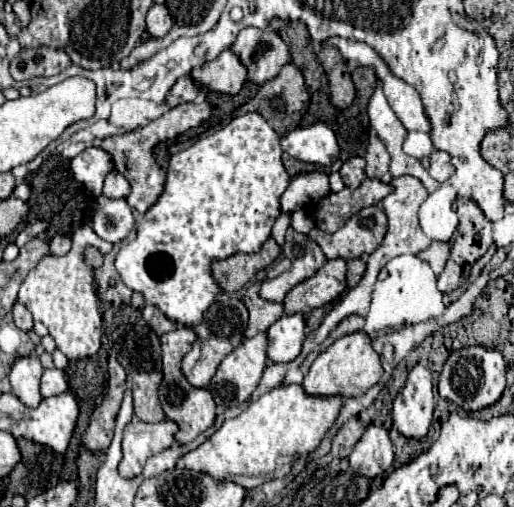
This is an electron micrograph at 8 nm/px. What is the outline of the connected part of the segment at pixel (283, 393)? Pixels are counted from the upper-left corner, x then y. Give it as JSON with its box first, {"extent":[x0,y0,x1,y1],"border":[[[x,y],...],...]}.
{"extent":[180,384,340,490],"border":[[[282,384],[252,402],[240,416],[226,420],[220,430],[196,450],[184,454],[180,462],[188,470],[206,472],[214,480],[230,480],[252,490],[272,478],[286,476],[296,458],[312,452],[338,418],[340,406],[340,396],[308,396],[298,384]]]}

